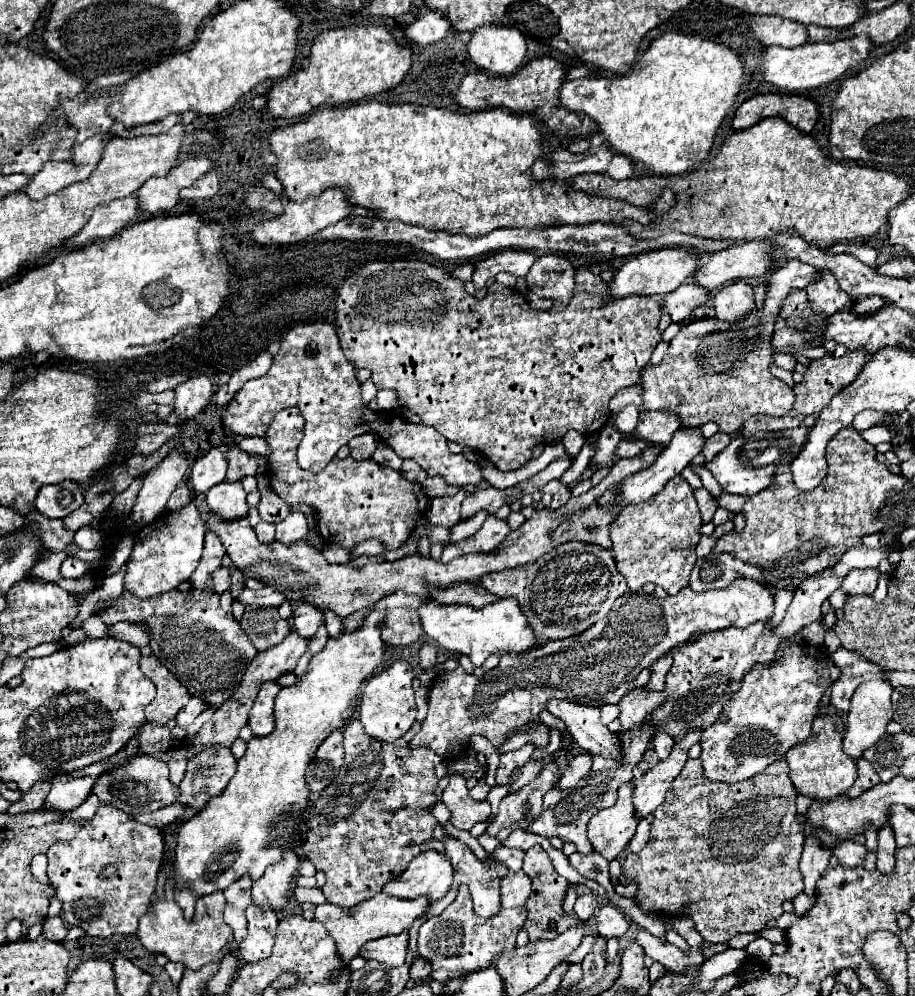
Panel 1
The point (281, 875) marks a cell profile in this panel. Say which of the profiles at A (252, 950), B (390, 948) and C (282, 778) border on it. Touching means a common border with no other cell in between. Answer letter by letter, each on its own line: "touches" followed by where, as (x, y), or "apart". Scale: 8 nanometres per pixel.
A: touches (262, 909)
B: apart
C: touches (275, 863)

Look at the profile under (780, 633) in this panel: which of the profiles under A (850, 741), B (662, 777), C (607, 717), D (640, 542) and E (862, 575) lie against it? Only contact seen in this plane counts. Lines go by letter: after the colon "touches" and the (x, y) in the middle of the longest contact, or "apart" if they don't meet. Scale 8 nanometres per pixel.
A: apart
B: touches (689, 732)
C: touches (619, 711)
D: apart
E: touches (854, 568)

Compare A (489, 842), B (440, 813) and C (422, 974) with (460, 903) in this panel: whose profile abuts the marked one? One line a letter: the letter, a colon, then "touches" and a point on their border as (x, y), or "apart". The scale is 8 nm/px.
A: apart
B: apart
C: touches (428, 963)

